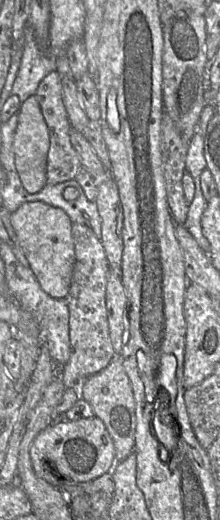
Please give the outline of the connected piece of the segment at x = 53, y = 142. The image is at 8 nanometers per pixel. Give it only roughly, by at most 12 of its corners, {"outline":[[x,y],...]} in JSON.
{"outline":[[56,70],[35,96],[49,131],[46,183],[75,179],[82,163]]}

